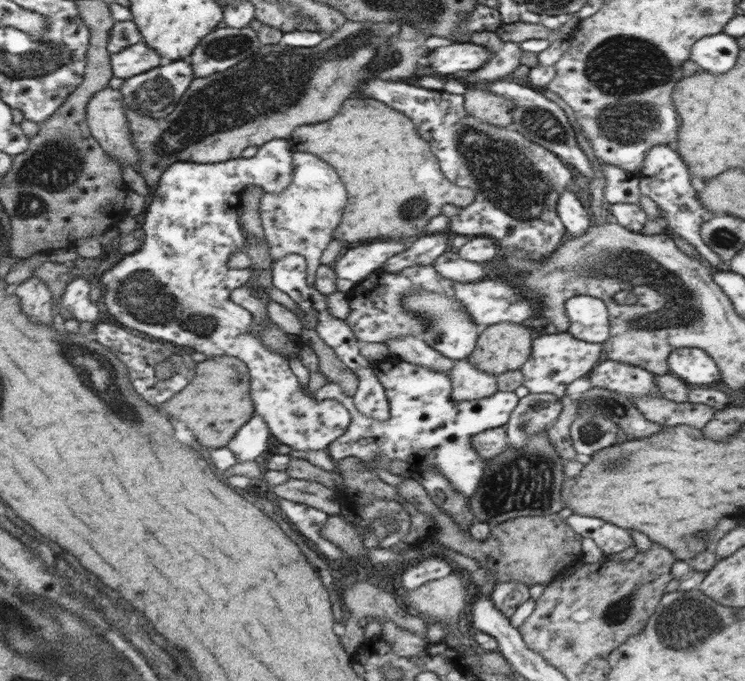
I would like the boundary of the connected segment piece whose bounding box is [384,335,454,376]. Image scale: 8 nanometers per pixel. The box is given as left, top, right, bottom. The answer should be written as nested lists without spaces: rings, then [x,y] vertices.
[[[400,335],[384,342],[390,352],[396,357],[406,359],[406,362],[412,362],[434,371],[440,371],[450,376],[450,369],[454,367],[454,360],[446,358],[437,350],[434,350],[428,343],[420,337],[414,335]]]

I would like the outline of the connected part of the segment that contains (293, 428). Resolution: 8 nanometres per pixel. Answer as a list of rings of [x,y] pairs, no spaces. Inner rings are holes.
[[[274,139],[270,142],[265,142],[261,147],[258,147],[258,151],[255,156],[251,158],[233,158],[224,162],[217,163],[195,163],[194,161],[176,161],[166,168],[162,177],[159,180],[158,186],[152,190],[150,198],[147,200],[146,209],[140,217],[140,231],[142,233],[142,247],[136,250],[135,253],[125,255],[120,262],[113,266],[110,270],[104,272],[97,278],[97,283],[100,287],[106,288],[106,294],[104,294],[104,302],[107,311],[110,316],[114,317],[114,321],[120,322],[120,324],[126,324],[128,328],[132,328],[132,331],[144,330],[144,335],[154,336],[154,338],[160,338],[160,340],[168,340],[168,342],[176,342],[177,346],[194,349],[198,352],[203,352],[204,355],[208,355],[208,358],[214,356],[226,355],[242,360],[246,363],[248,371],[250,371],[250,398],[254,403],[255,414],[262,415],[264,421],[268,423],[270,433],[272,433],[281,443],[291,446],[294,450],[299,452],[308,452],[309,450],[327,450],[328,445],[333,440],[336,440],[339,436],[344,434],[347,426],[350,424],[351,416],[348,409],[344,408],[344,405],[340,402],[328,399],[324,401],[316,401],[314,396],[307,391],[300,388],[298,378],[290,369],[290,361],[288,358],[282,356],[278,351],[266,349],[266,343],[262,341],[262,337],[258,336],[258,333],[254,333],[254,316],[243,306],[232,301],[232,290],[236,290],[240,286],[246,284],[249,278],[253,274],[252,268],[237,269],[230,268],[228,266],[228,260],[234,252],[238,250],[244,250],[247,246],[246,236],[243,228],[238,225],[238,209],[240,209],[241,195],[243,191],[252,184],[260,186],[264,193],[280,194],[290,182],[292,182],[294,163],[292,163],[292,148],[288,139]]]

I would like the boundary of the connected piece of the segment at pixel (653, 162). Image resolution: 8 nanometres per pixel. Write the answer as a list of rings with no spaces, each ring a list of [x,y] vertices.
[[[656,144],[650,148],[650,152],[646,154],[644,163],[636,174],[639,179],[639,187],[643,196],[648,196],[656,202],[657,206],[664,212],[665,222],[663,224],[665,233],[673,238],[682,238],[686,240],[690,246],[694,246],[698,250],[702,259],[714,269],[723,269],[726,262],[720,260],[718,254],[712,252],[710,246],[704,244],[702,234],[700,234],[700,225],[710,220],[712,212],[706,210],[700,200],[698,194],[694,192],[694,188],[690,186],[688,178],[687,166],[680,159],[680,155],[676,153],[674,148],[666,146],[666,144]]]

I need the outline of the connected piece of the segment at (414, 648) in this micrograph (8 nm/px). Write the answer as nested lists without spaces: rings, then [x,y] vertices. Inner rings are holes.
[[[382,621],[380,637],[386,639],[394,655],[399,657],[412,657],[418,655],[429,644],[429,637],[414,635],[392,621]]]

